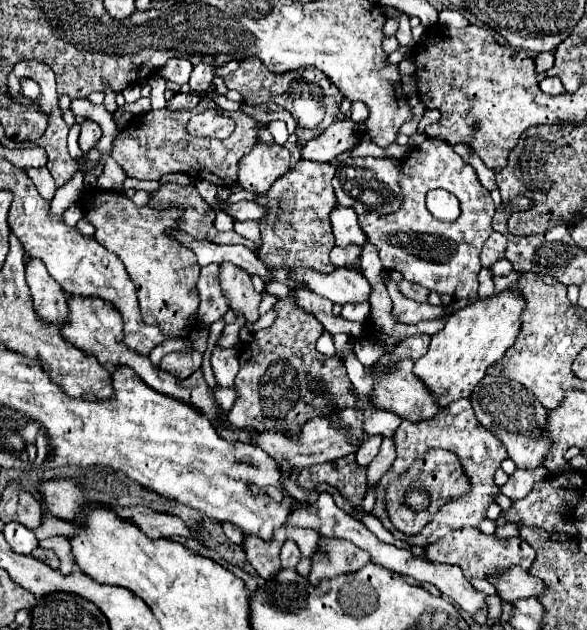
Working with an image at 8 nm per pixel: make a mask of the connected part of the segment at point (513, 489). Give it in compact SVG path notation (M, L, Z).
M539 467L539 473L537 471L525 471L525 469L517 469L509 481L501 487L501 493L507 495L509 499L519 499L521 495L527 495L529 493L529 487L533 487L533 483L537 483L539 479L543 479L545 475L549 475L549 471L545 471L545 467Z

